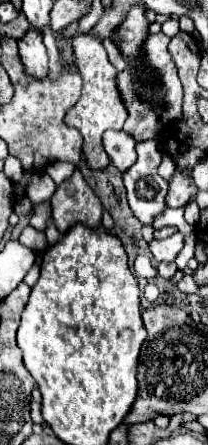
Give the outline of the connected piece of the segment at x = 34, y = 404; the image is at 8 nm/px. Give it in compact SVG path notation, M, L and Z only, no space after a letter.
M35 387L33 393L31 393L31 419L33 419L33 423L37 423L37 425L43 425L43 423L45 423L45 421L43 421L43 415L41 415L41 393L39 393L37 387Z

